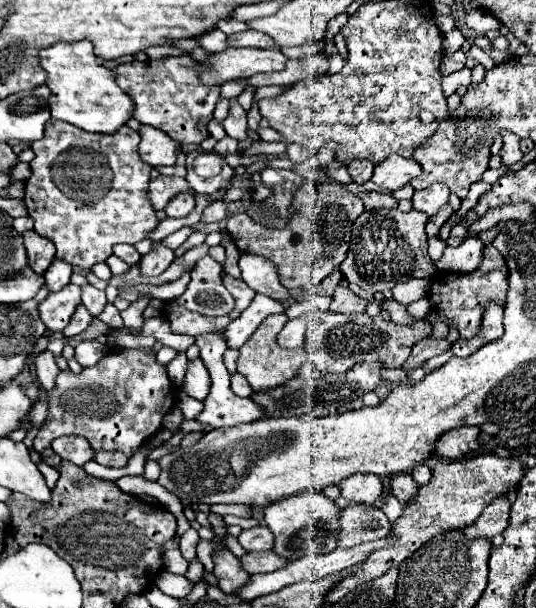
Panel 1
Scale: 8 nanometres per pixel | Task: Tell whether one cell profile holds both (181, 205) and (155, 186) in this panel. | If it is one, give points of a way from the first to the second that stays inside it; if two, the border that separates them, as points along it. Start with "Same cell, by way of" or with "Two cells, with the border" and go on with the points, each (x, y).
Two cells, with the border (164, 209), (166, 208), (166, 206), (168, 206), (172, 198), (175, 198), (179, 195), (185, 195), (187, 193), (193, 193)

